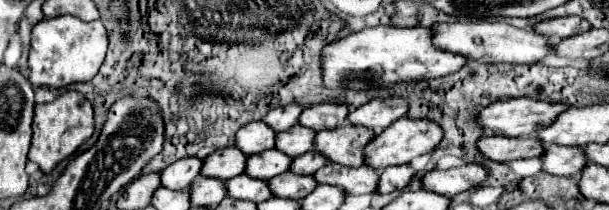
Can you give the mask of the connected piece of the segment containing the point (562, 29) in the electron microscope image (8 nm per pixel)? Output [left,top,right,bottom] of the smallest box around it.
[534,16,590,38]

